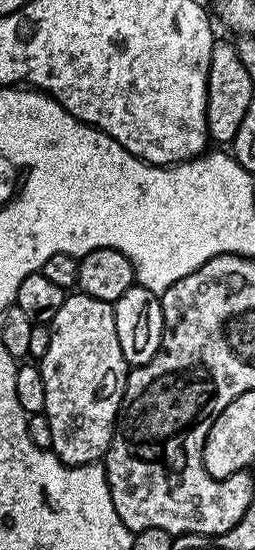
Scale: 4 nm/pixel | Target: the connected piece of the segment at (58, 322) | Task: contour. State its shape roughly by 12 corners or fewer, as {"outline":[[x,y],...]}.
{"outline":[[113,306],[48,326],[44,414],[67,467],[98,463],[128,374]]}

